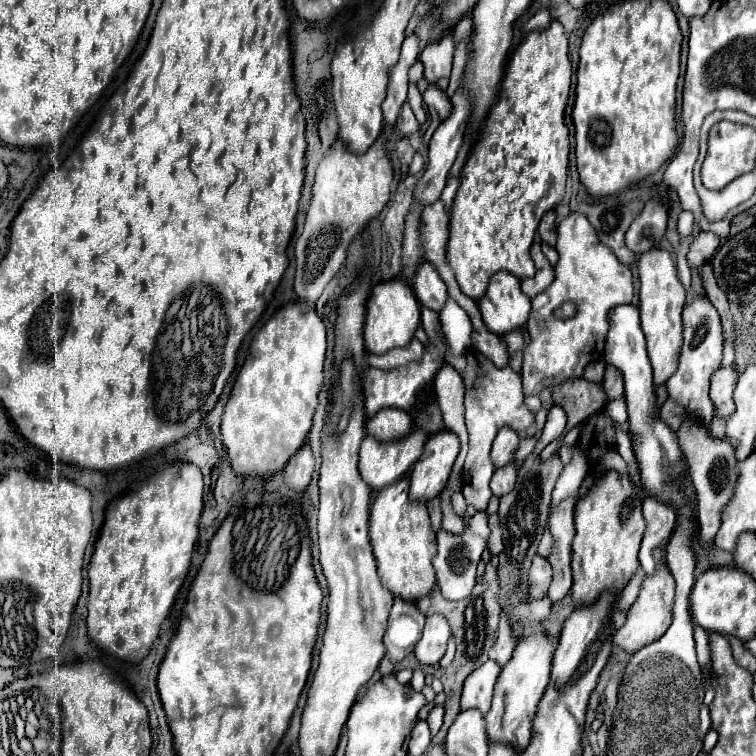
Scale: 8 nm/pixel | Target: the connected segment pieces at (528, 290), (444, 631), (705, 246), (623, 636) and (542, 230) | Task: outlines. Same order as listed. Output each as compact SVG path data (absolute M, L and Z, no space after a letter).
M534 242L532 248L530 248L530 254L532 254L532 260L536 264L536 274L532 278L524 278L520 280L520 286L522 286L522 292L528 296L528 298L534 298L538 296L540 292L544 292L552 280L554 280L554 270L552 266L548 264L548 260L544 258L542 250L540 250L540 242Z
M432 614L426 618L422 638L414 646L414 654L420 664L438 664L446 652L446 642L450 638L448 622L442 614Z
M702 232L690 246L687 254L688 265L691 269L698 267L702 256L712 256L720 246L720 238L712 232Z
M660 552L660 560L656 566L656 572L652 576L646 576L640 588L640 594L632 608L628 610L626 624L614 634L614 644L622 648L626 654L636 654L640 648L646 644L656 642L658 638L664 636L672 622L672 606L674 606L674 580L664 564L664 552Z
M554 210L552 212L546 212L546 216L540 220L540 226L538 226L538 234L540 234L540 240L546 242L548 246L556 246L556 226L554 226Z

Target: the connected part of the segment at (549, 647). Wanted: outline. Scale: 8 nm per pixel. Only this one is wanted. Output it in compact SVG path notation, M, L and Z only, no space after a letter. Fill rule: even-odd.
M534 634L534 636L526 636L518 640L512 660L506 662L506 666L502 668L498 676L492 708L486 714L486 734L490 740L508 742L520 752L528 746L530 734L532 734L532 722L538 712L538 702L550 680L554 648L556 648L556 640L548 634L540 634L540 636ZM504 708L506 708L506 714L504 714Z

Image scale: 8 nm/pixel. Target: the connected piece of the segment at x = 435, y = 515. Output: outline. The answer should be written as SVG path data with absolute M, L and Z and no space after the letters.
M432 498L426 502L428 506L428 514L430 514L430 522L432 522L432 528L438 532L440 530L440 522L442 522L442 512L440 512L440 498Z

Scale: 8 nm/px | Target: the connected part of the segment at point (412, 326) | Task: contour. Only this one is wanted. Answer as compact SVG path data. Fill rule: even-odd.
M394 278L378 282L366 302L366 320L364 320L364 346L372 354L384 354L392 348L402 348L410 342L420 324L420 304L408 286L406 280Z

